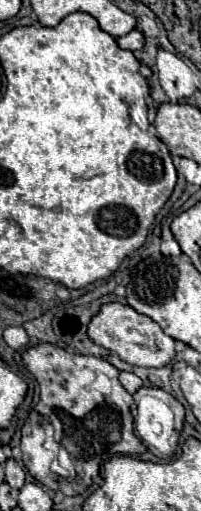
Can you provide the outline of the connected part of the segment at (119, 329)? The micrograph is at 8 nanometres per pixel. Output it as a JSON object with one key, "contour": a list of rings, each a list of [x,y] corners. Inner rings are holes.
{"contour":[[[112,302],[102,306],[102,310],[92,318],[88,326],[88,336],[104,346],[110,352],[116,352],[124,362],[134,364],[134,366],[152,366],[152,368],[162,368],[174,358],[174,338],[166,336],[162,328],[148,316],[138,314],[134,308]]]}

